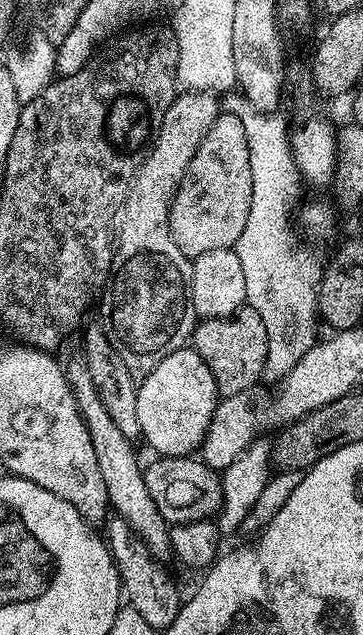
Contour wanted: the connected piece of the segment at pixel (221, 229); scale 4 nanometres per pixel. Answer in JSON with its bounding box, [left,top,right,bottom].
[169,113,253,260]

